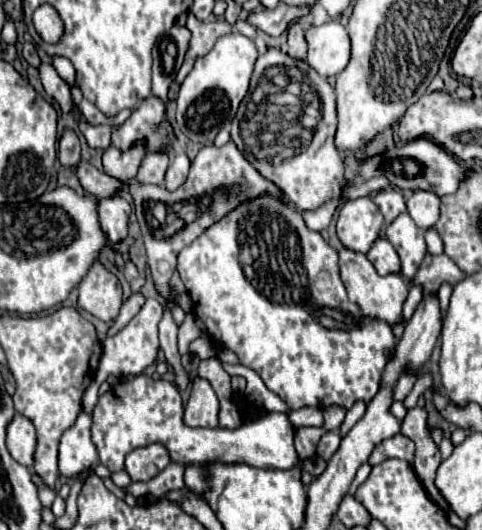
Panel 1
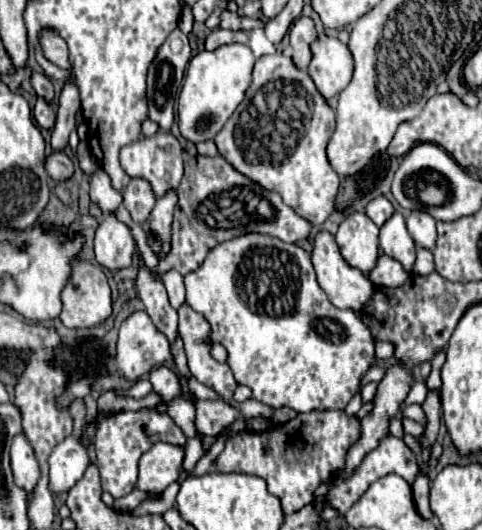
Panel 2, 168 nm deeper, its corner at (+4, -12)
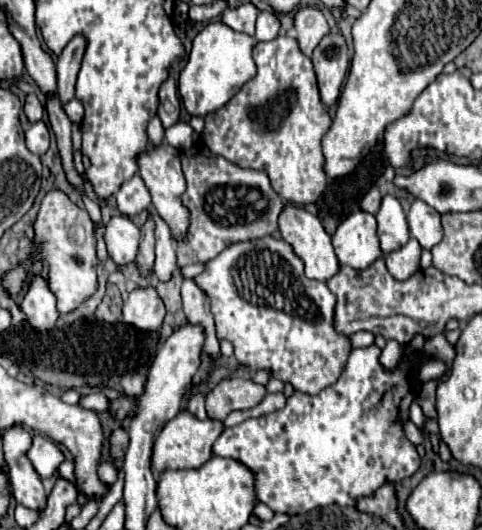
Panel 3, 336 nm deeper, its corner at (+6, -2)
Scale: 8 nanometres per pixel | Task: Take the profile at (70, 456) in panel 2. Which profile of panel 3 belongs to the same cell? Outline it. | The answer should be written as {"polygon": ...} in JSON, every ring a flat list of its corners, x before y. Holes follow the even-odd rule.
{"polygon":[[34,436,34,444,28,450,28,458,34,464,34,470,40,474,40,478,50,478,56,474,58,466,64,462,64,454,48,436]]}

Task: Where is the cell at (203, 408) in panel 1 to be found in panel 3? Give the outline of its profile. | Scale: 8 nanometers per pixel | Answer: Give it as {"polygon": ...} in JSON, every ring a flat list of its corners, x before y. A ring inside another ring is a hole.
{"polygon":[[230,378,218,382,206,394,206,412,212,420,226,420,234,410,254,408,266,396,266,388,248,378]]}

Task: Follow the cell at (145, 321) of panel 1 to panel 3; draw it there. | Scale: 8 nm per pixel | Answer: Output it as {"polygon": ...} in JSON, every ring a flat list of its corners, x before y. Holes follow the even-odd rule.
{"polygon":[[152,286,132,290,122,308,122,322,150,334,156,334,162,328,164,316,164,304]]}

